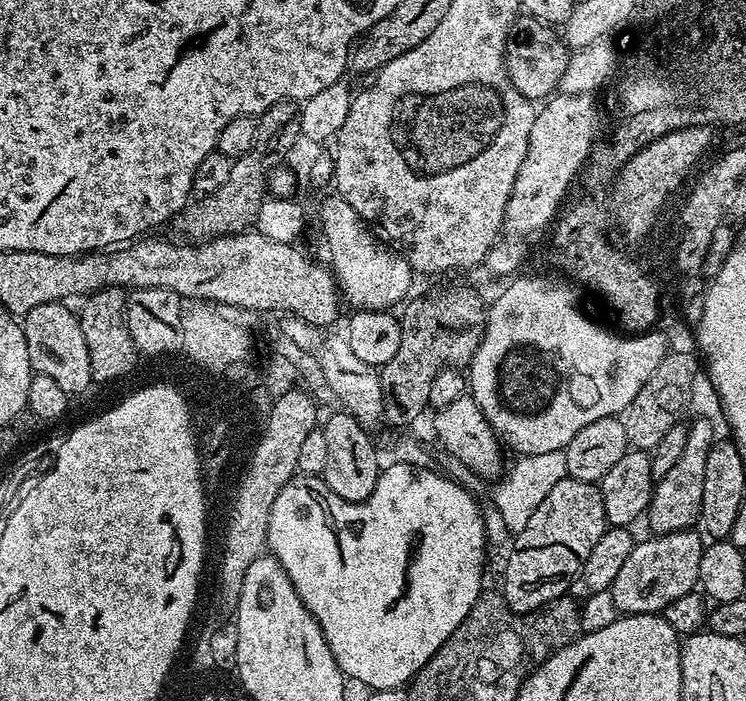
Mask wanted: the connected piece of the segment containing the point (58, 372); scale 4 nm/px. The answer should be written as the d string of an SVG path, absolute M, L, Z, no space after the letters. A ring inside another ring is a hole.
M64 302L34 306L34 310L22 318L22 327L33 373L46 374L46 378L54 378L62 390L76 394L93 387L94 381L90 370L90 350L86 346L86 338L82 338L79 315L71 312L68 306Z

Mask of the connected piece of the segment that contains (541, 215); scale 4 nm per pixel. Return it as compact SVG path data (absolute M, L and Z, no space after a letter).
M556 94L543 105L544 109L541 107L537 111L530 130L528 153L518 170L512 197L504 211L505 233L524 238L527 232L547 229L557 219L562 205L569 199L572 183L576 184L585 171L598 140L596 127L600 124L600 112L592 100L591 95Z

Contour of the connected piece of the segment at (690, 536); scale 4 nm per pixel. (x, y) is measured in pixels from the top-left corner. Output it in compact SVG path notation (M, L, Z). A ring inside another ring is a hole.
M696 530L661 532L649 535L649 540L633 543L630 558L626 558L618 578L614 578L611 591L614 606L620 614L637 616L651 612L663 613L670 602L678 602L682 594L693 591L700 583L700 563L706 547Z

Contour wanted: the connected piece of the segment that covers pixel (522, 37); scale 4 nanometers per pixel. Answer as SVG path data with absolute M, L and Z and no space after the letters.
M524 14L515 21L506 44L504 67L508 69L510 82L525 98L533 102L551 97L560 88L560 79L570 57L568 44L552 32L555 31L549 25L541 24L539 20L533 20Z

